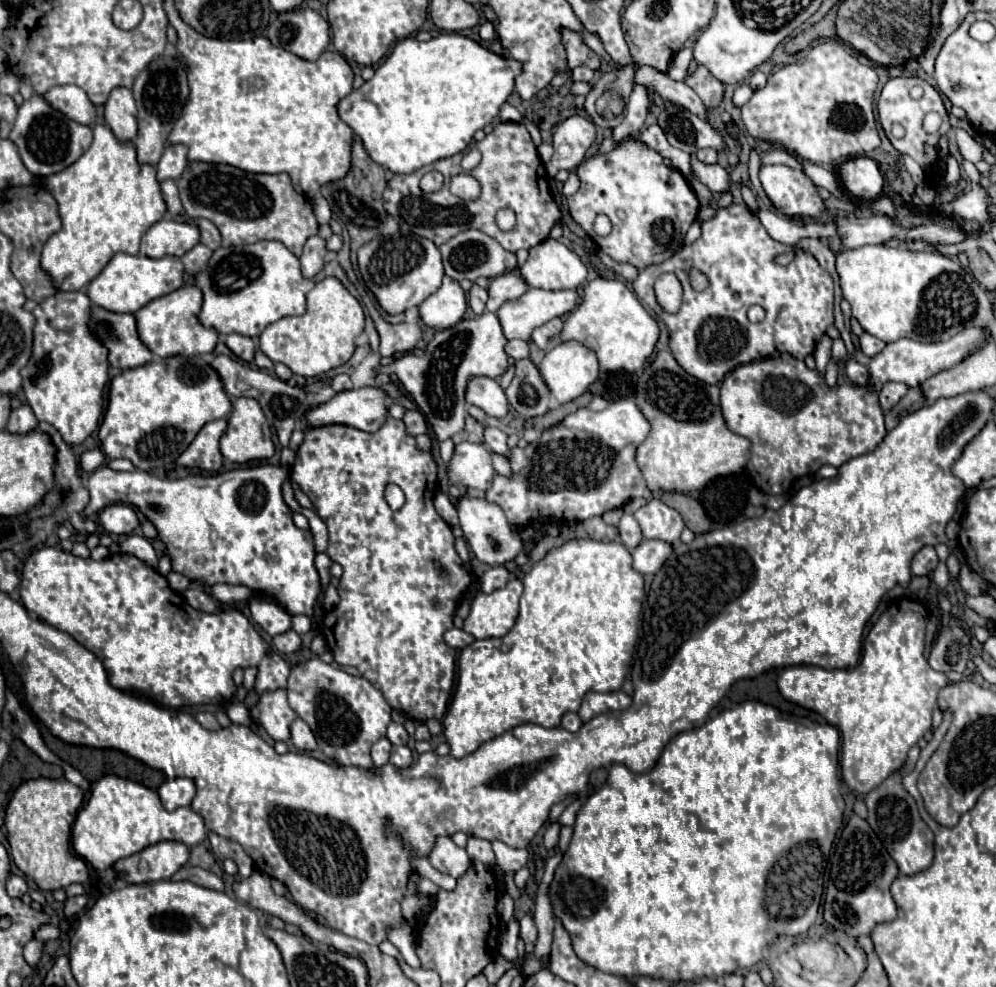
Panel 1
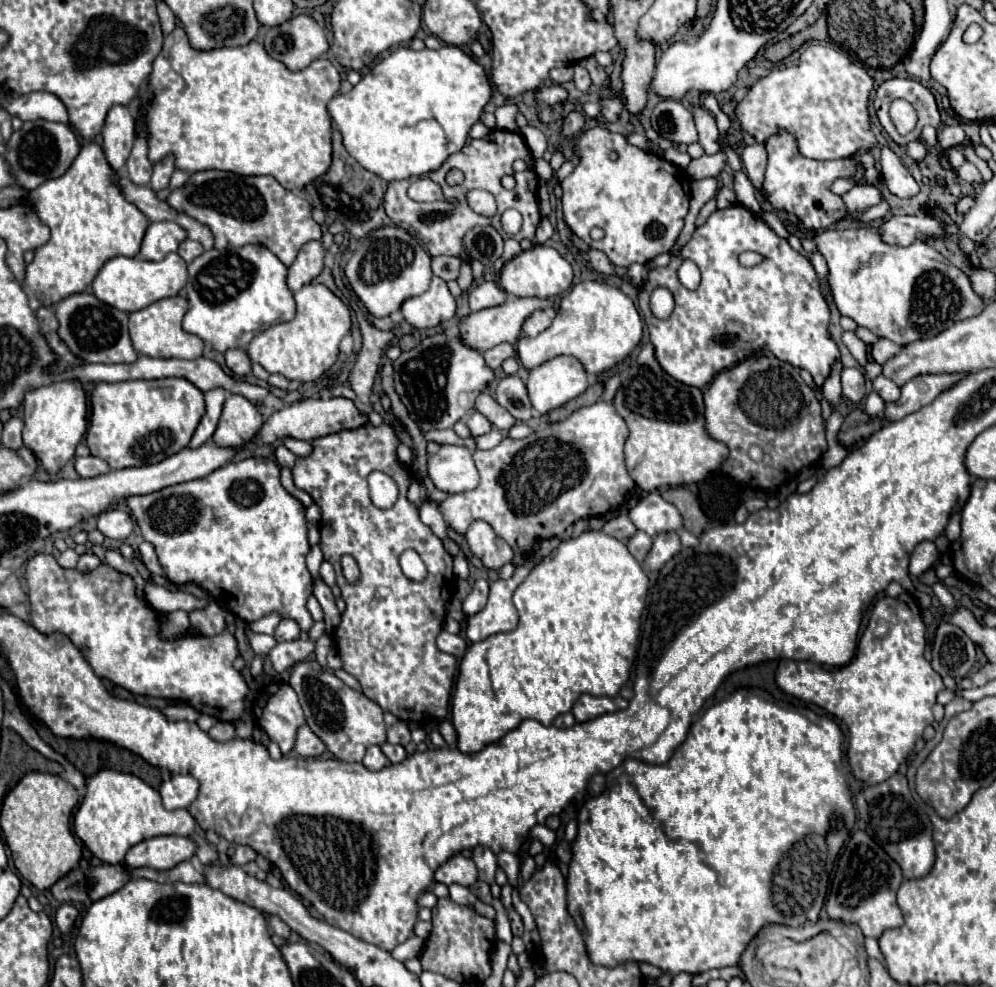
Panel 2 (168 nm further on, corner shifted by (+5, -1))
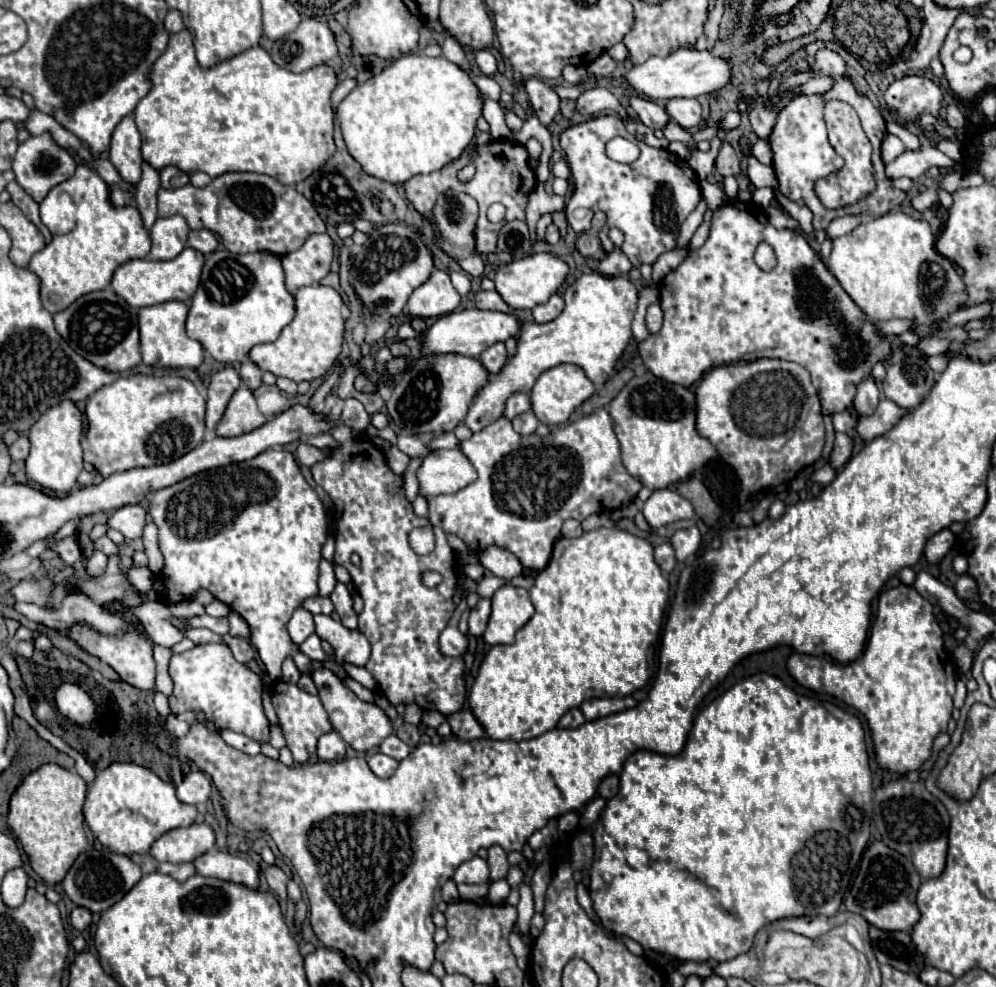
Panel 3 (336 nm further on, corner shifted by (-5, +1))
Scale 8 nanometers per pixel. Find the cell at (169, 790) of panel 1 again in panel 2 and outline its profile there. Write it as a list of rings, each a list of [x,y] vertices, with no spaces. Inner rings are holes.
[[[188,774],[172,776],[168,782],[160,786],[160,796],[162,796],[164,808],[168,810],[188,808],[198,796],[198,782]]]

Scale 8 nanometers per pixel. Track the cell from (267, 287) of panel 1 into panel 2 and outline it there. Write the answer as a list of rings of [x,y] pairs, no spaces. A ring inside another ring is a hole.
[[[260,244],[232,252],[212,248],[198,256],[188,264],[186,298],[190,308],[182,322],[184,332],[212,344],[222,354],[232,348],[246,350],[256,334],[274,324],[290,322],[296,314],[294,296],[286,286],[286,266]]]

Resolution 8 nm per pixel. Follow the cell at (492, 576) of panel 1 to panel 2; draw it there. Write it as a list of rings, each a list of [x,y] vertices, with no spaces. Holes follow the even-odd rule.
[[[478,580],[478,582],[474,584],[470,596],[464,600],[464,606],[462,606],[464,614],[466,614],[466,616],[472,616],[472,614],[480,612],[480,610],[484,608],[486,600],[488,600],[488,582],[486,582],[486,580]]]

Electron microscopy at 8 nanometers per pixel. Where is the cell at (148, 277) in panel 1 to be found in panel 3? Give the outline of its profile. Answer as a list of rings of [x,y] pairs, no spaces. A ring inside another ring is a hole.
[[[184,248],[176,258],[166,260],[166,262],[156,262],[148,258],[128,260],[116,268],[112,276],[112,288],[120,298],[124,298],[134,308],[154,306],[154,304],[162,304],[168,300],[186,302],[192,298],[194,290],[198,288],[202,264],[204,264],[204,256],[198,254],[198,250],[194,248]]]

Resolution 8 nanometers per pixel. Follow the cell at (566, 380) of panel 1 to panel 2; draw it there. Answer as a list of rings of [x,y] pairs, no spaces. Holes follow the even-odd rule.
[[[556,356],[530,370],[526,388],[534,410],[544,416],[588,388],[586,370],[574,356]]]

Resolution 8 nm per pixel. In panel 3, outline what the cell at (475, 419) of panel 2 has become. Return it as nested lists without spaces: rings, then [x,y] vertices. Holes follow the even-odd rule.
[[[582,274],[574,284],[570,284],[564,292],[566,308],[562,314],[548,322],[548,324],[522,324],[518,334],[518,348],[514,358],[502,368],[500,374],[496,374],[474,398],[464,424],[478,432],[486,428],[490,422],[498,420],[504,414],[506,398],[514,390],[526,390],[530,392],[536,378],[558,364],[576,364],[580,366],[586,376],[600,384],[604,382],[604,372],[610,372],[628,346],[632,338],[632,320],[636,312],[636,300],[638,290],[634,284],[624,276],[602,276],[602,274]]]

